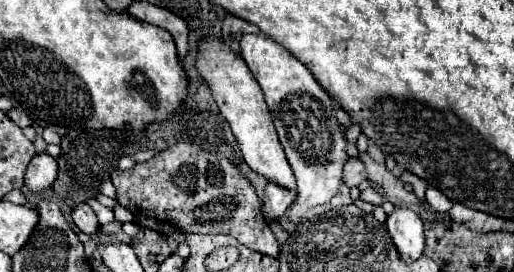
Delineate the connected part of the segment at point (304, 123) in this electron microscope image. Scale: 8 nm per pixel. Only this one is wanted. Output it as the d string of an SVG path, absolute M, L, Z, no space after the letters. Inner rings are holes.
M243 34L241 56L265 92L265 102L273 114L279 142L295 172L299 194L285 216L291 224L297 224L313 206L329 202L343 184L341 170L347 162L345 138L339 132L339 122L333 116L333 104L327 92L297 58L291 58L281 44L263 34Z

